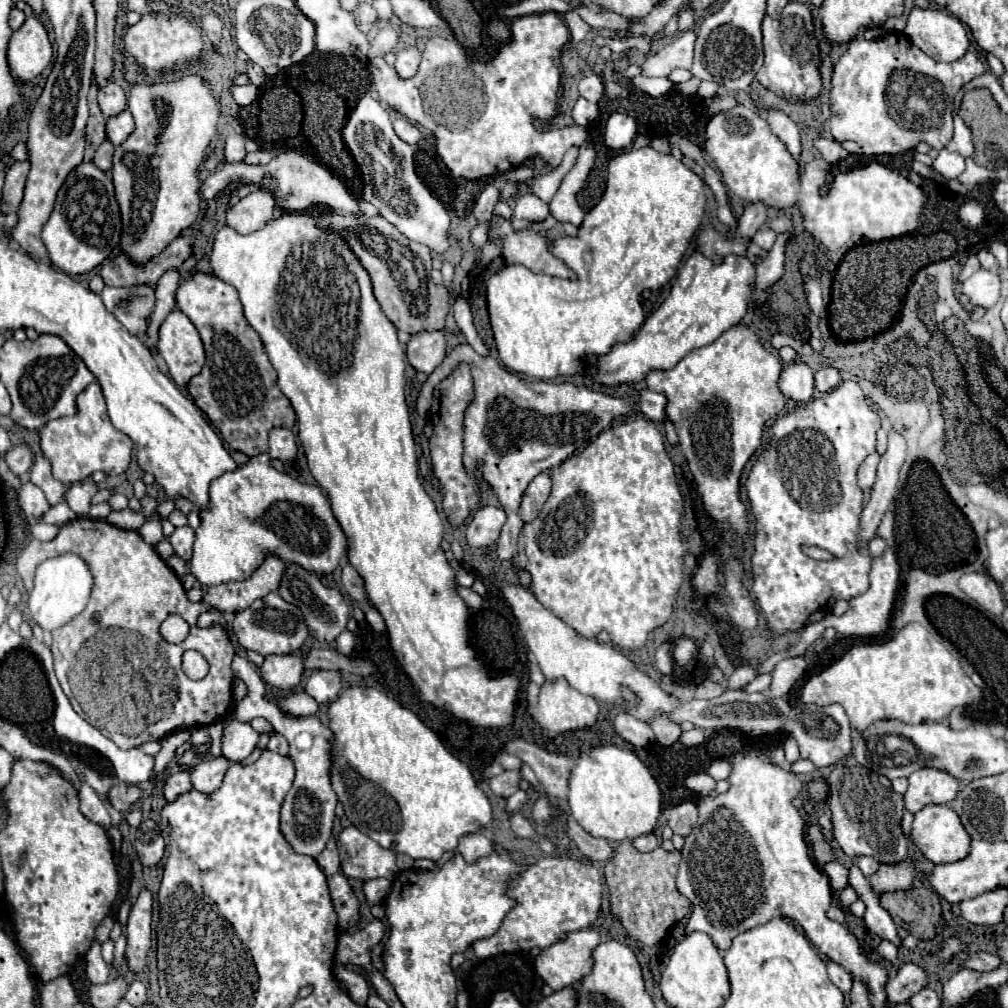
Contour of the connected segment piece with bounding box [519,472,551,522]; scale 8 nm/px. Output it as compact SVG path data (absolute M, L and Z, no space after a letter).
M541 472L527 488L527 492L523 494L523 500L521 500L521 516L523 516L523 522L529 522L533 520L539 510L543 508L543 504L547 502L551 494L551 476L547 472Z

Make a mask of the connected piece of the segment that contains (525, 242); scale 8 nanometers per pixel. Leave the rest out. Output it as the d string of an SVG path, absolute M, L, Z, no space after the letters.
M497 218L489 236L499 236L503 240L503 258L507 264L523 264L533 272L545 272L561 278L575 278L575 274L555 256L551 256L547 246L547 236L543 232L523 230L515 232L509 220Z

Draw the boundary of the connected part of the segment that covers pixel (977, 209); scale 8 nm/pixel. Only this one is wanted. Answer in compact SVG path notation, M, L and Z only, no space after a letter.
M965 200L961 206L959 206L959 220L965 228L971 228L971 230L977 230L983 220L985 220L985 208L981 206L981 202L977 200Z

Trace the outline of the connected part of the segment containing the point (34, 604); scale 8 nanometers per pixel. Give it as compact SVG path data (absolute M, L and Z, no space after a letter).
M65 552L53 558L43 560L35 572L35 588L29 594L27 610L29 616L47 632L53 632L73 620L79 612L85 610L93 588L93 574L87 562L73 552Z

